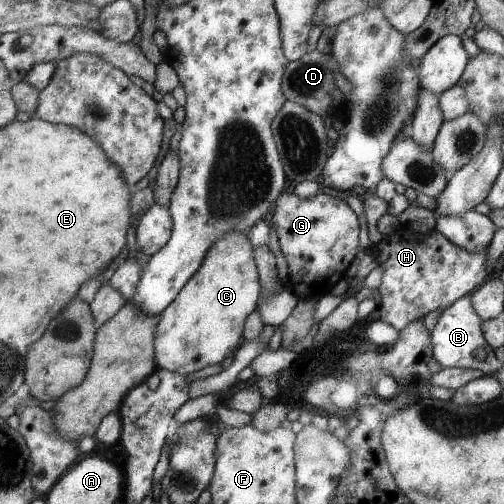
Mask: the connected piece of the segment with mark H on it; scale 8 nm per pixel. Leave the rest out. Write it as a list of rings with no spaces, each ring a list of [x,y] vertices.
[[[401,226],[394,234],[383,235],[373,248],[384,272],[378,288],[382,298],[377,307],[380,310],[379,320],[400,332],[408,324],[434,312],[434,309],[454,305],[456,300],[472,292],[488,276],[488,248],[470,254],[435,228],[422,234]]]

